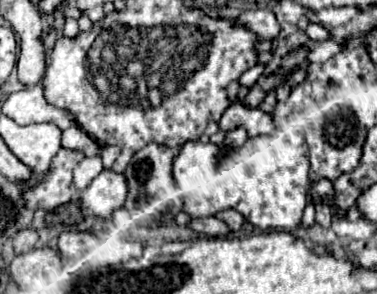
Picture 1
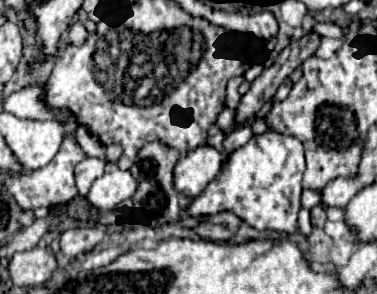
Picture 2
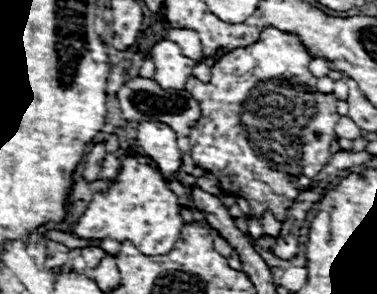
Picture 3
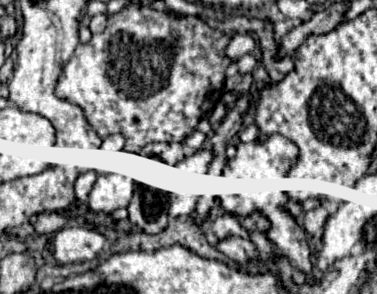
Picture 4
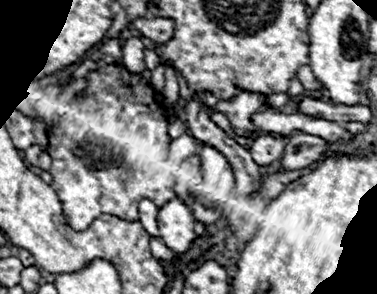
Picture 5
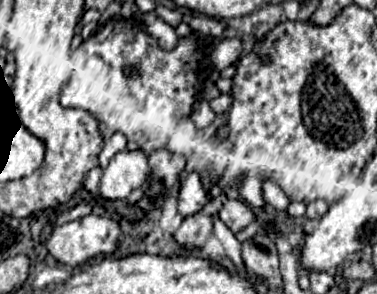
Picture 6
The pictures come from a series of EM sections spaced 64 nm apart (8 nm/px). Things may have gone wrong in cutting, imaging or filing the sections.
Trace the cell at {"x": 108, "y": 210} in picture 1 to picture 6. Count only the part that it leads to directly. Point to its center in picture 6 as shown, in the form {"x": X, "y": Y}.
{"x": 127, "y": 171}

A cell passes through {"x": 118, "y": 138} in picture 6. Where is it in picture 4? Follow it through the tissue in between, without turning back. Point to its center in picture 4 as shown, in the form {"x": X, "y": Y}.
{"x": 112, "y": 145}

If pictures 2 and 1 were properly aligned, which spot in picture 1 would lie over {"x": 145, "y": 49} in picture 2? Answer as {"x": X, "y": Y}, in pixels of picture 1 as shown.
{"x": 141, "y": 51}

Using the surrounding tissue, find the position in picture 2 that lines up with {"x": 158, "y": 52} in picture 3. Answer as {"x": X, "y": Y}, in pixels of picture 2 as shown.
{"x": 103, "y": 199}

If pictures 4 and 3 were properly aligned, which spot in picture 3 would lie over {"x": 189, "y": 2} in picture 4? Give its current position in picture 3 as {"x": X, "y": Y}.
{"x": 324, "y": 180}

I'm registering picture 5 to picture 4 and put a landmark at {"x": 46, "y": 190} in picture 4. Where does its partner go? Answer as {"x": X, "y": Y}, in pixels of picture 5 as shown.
{"x": 143, "y": 285}

